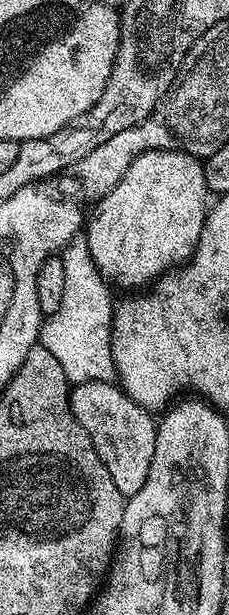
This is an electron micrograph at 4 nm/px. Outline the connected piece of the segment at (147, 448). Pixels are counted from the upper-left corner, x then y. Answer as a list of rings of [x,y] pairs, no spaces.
[[[105,379],[73,384],[70,389],[72,414],[91,435],[102,463],[110,471],[110,479],[114,479],[114,487],[118,487],[127,499],[142,491],[142,483],[146,483],[146,475],[150,475],[158,421],[149,410],[134,403],[134,399],[130,399],[119,384],[112,382],[111,385],[110,382]]]

